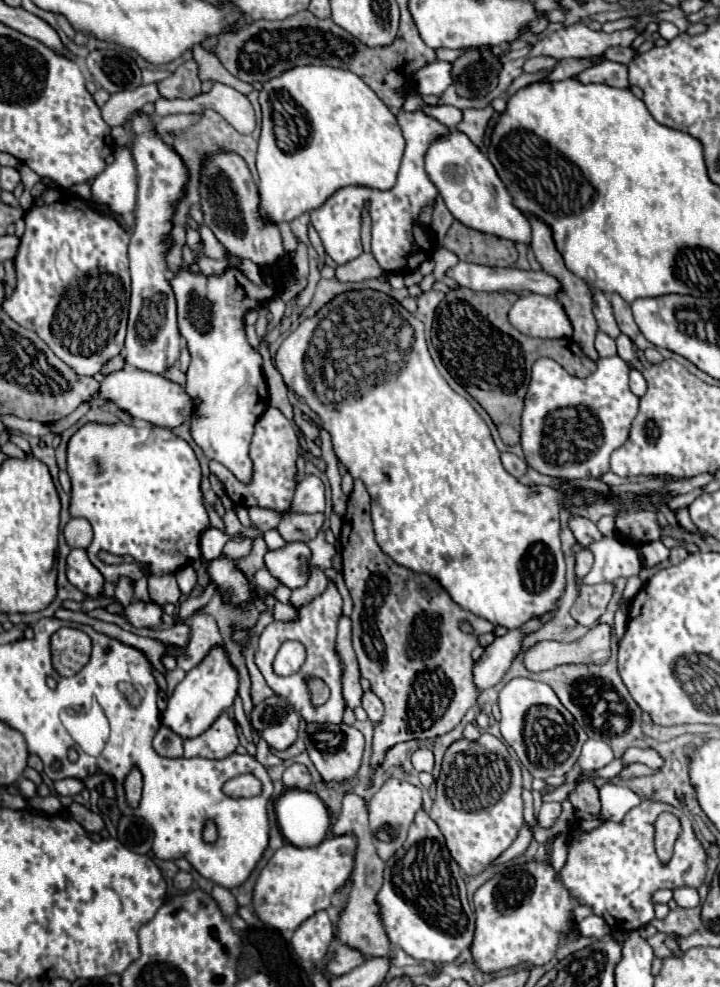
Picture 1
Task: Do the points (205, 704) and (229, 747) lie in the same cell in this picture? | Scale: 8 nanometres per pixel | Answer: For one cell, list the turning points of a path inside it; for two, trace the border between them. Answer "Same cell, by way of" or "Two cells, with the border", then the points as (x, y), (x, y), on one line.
Two cells, with the border (184, 740), (196, 737), (207, 731), (217, 720), (217, 717), (225, 712)

